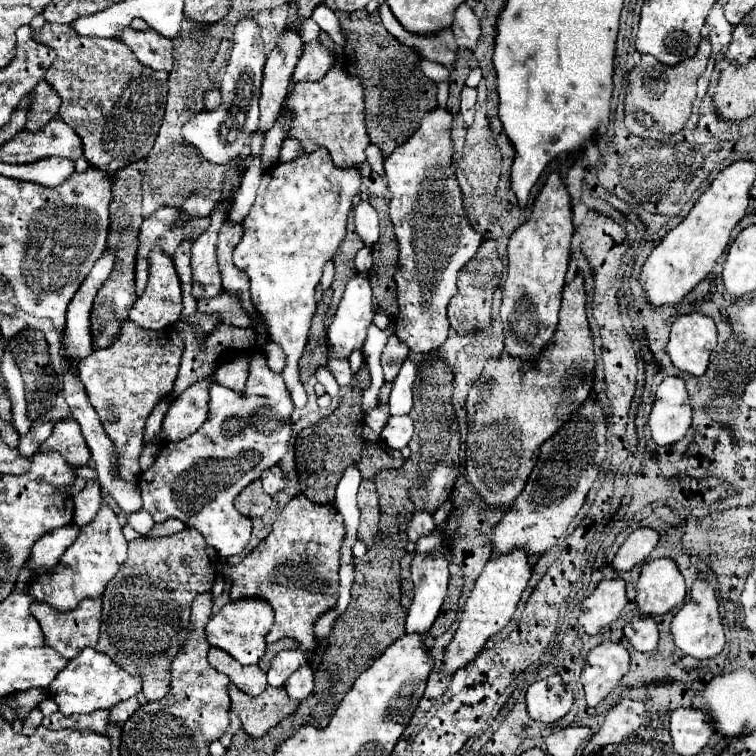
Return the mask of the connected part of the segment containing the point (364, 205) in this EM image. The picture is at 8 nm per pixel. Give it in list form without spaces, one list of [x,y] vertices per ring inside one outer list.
[[[359,202],[353,208],[353,216],[355,216],[357,234],[363,238],[365,246],[373,246],[379,238],[379,218],[375,208],[369,202]]]

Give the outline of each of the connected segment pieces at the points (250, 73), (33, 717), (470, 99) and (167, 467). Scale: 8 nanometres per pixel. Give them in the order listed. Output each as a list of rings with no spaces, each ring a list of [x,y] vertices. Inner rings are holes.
[[[247,14],[241,22],[235,24],[233,48],[231,58],[227,62],[219,92],[221,92],[221,106],[213,112],[201,112],[193,116],[183,126],[183,138],[187,144],[195,146],[201,156],[213,164],[233,164],[247,142],[247,138],[257,130],[259,120],[259,88],[261,88],[261,72],[265,66],[265,52],[261,40],[261,28],[257,20]]]
[[[39,708],[31,710],[31,714],[29,714],[27,720],[23,722],[23,734],[25,734],[25,736],[31,736],[31,734],[41,726],[41,720],[43,720],[43,714],[39,712]]]
[[[465,86],[461,90],[461,118],[465,120],[465,124],[473,122],[473,112],[475,112],[475,98],[477,98],[477,90]]]
[[[257,350],[251,354],[249,362],[249,378],[245,384],[245,392],[233,392],[217,382],[209,388],[209,414],[203,426],[181,442],[163,444],[159,456],[147,472],[139,476],[139,488],[143,498],[143,508],[153,516],[155,522],[165,522],[169,518],[177,518],[185,522],[185,526],[201,532],[205,542],[213,546],[221,558],[229,558],[233,554],[241,554],[251,538],[251,520],[235,510],[233,500],[241,490],[255,482],[263,470],[275,466],[287,452],[287,444],[291,438],[291,412],[293,400],[289,390],[285,388],[285,380],[281,374],[273,372],[267,366],[265,354]]]

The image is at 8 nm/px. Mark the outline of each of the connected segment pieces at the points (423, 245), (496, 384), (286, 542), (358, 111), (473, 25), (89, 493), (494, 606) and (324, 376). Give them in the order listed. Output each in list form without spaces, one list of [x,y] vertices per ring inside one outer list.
[[[435,108],[421,120],[411,140],[385,158],[389,212],[399,244],[399,270],[395,274],[399,302],[397,338],[421,354],[429,354],[447,340],[447,304],[457,294],[457,276],[483,242],[465,216],[461,192],[451,170],[451,120],[447,110]]]
[[[577,274],[563,290],[555,336],[535,368],[523,368],[511,356],[491,358],[467,396],[465,480],[491,508],[513,504],[521,494],[537,452],[561,424],[589,398],[593,386],[593,342],[585,316],[583,278]]]
[[[299,494],[287,502],[287,506],[279,512],[277,520],[267,538],[263,538],[239,564],[223,564],[223,578],[231,582],[231,600],[239,598],[265,598],[275,612],[275,624],[267,634],[267,644],[275,644],[281,638],[293,638],[307,650],[313,646],[313,622],[319,614],[331,608],[337,602],[339,590],[339,550],[343,542],[345,526],[341,520],[341,512],[337,512],[335,504],[315,504]]]
[[[331,68],[327,76],[317,82],[297,82],[285,100],[285,108],[295,116],[289,136],[299,138],[305,152],[325,146],[333,154],[333,162],[339,168],[351,168],[365,162],[369,134],[363,112],[363,88],[357,78],[351,78],[341,68]]]
[[[461,4],[455,8],[451,30],[455,34],[459,48],[465,48],[465,50],[475,48],[475,44],[479,40],[479,20],[467,4]]]
[[[87,480],[85,488],[73,496],[75,502],[75,524],[83,526],[89,524],[89,520],[93,520],[93,516],[99,510],[99,500],[101,500],[101,492],[99,492],[99,484],[95,480]]]
[[[513,550],[505,556],[491,558],[485,564],[481,576],[477,578],[477,582],[471,590],[471,596],[467,598],[467,602],[463,606],[463,616],[459,620],[459,628],[455,630],[451,642],[445,648],[441,672],[455,674],[457,670],[469,666],[469,662],[473,662],[475,656],[485,648],[485,642],[509,624],[529,578],[531,578],[531,558],[521,550]]]
[[[321,366],[314,375],[317,381],[325,387],[329,396],[337,396],[339,394],[339,384],[337,384],[335,376],[331,374],[331,370],[327,366]]]

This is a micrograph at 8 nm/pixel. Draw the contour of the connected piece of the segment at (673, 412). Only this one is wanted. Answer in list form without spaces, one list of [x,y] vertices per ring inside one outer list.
[[[665,378],[649,414],[651,436],[659,446],[671,446],[691,428],[691,406],[683,378]]]

